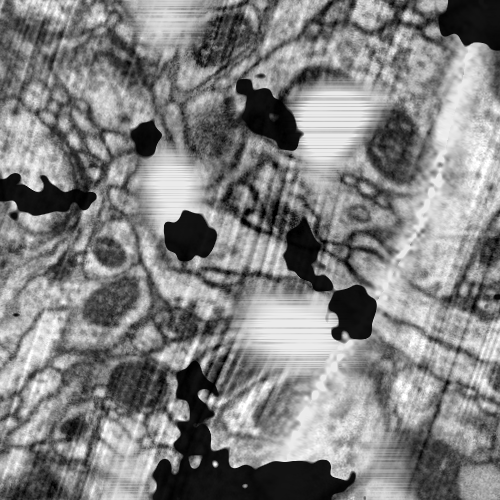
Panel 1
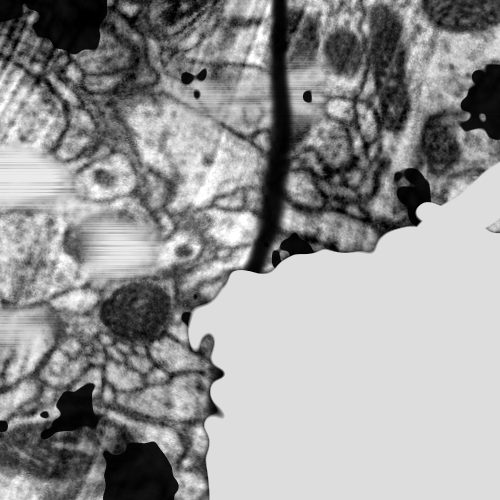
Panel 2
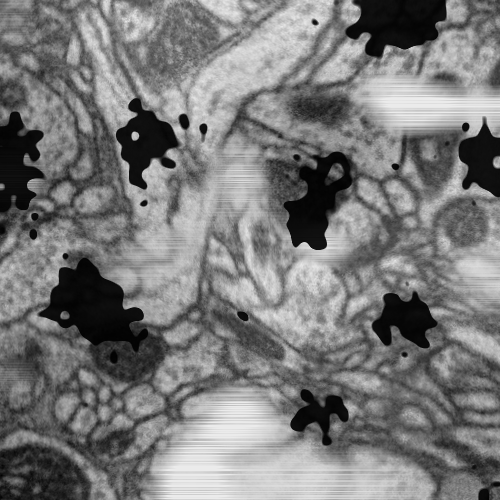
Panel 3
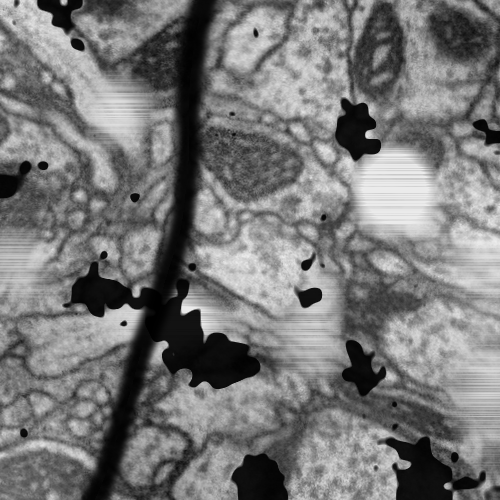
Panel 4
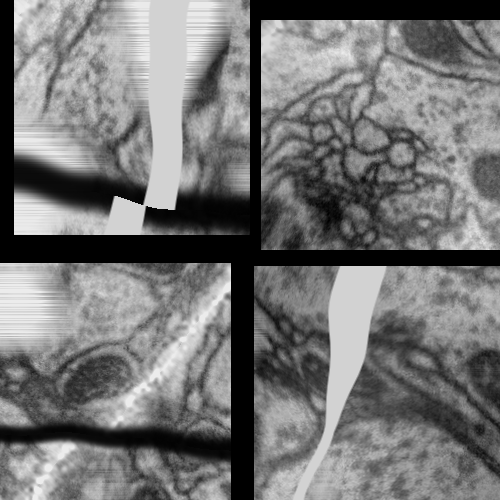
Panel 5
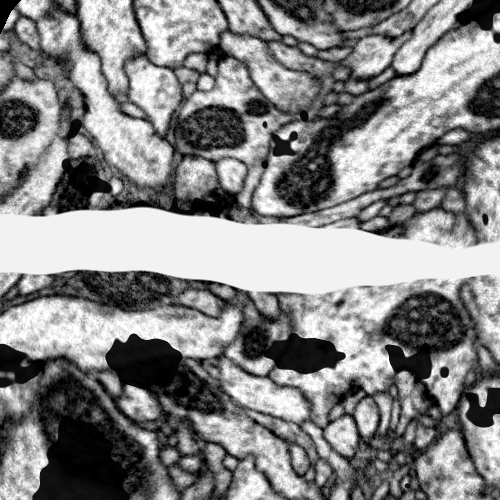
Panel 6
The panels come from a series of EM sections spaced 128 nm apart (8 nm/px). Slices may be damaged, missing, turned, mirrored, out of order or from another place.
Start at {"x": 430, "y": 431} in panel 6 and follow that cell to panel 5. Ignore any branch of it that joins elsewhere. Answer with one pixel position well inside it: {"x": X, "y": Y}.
{"x": 416, "y": 243}

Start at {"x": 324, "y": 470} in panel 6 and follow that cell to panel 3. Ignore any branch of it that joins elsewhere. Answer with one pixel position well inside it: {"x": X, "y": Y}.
{"x": 64, "y": 408}

